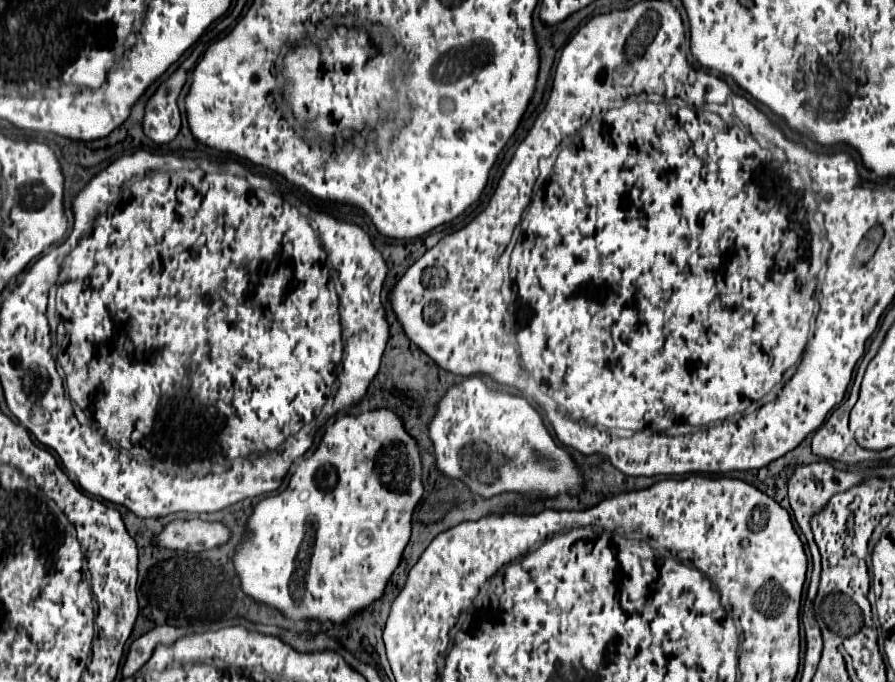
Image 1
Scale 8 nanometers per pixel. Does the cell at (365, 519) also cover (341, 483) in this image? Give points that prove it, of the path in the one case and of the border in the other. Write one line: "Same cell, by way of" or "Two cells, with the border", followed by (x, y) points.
Same cell, by way of (350, 507)

